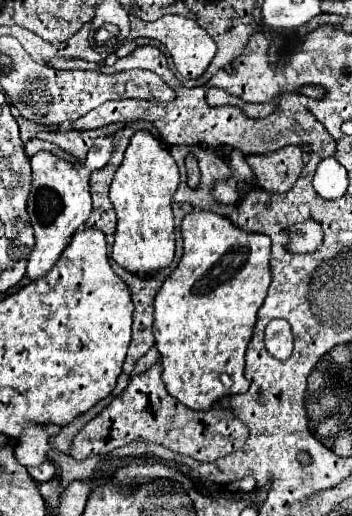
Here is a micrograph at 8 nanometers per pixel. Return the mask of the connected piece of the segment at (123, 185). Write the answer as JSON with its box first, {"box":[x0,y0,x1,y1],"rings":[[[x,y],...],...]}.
{"box":[111,130,179,274],"rings":[[[147,130],[133,134],[123,162],[111,182],[111,202],[117,214],[117,232],[111,258],[133,274],[151,274],[167,268],[175,252],[171,196],[179,184],[179,168],[169,150]]]}

